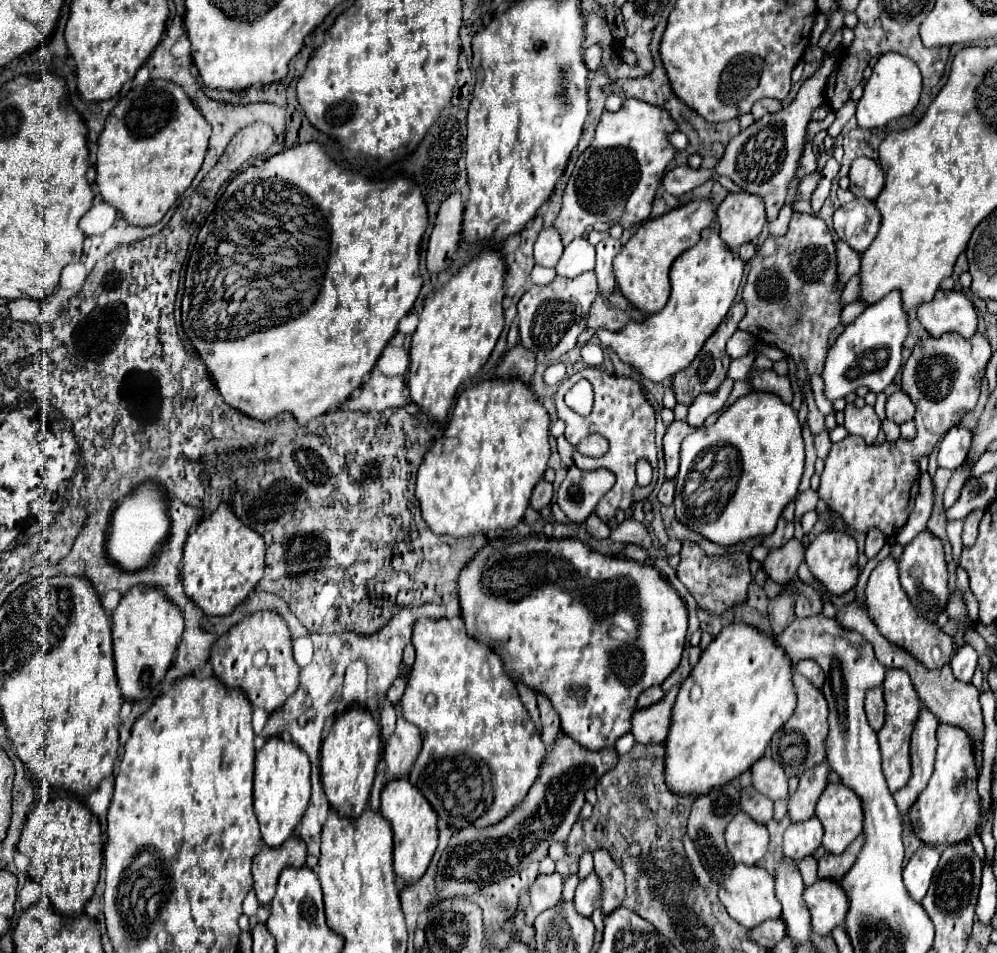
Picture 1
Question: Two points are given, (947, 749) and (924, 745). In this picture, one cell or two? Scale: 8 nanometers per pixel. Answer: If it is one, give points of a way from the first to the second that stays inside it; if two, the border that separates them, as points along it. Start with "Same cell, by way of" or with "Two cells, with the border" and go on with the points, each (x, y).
Two cells, with the border (906, 817), (908, 809), (914, 804), (918, 795), (920, 795), (930, 780), (934, 768), (937, 747), (936, 731), (938, 730), (939, 723)

